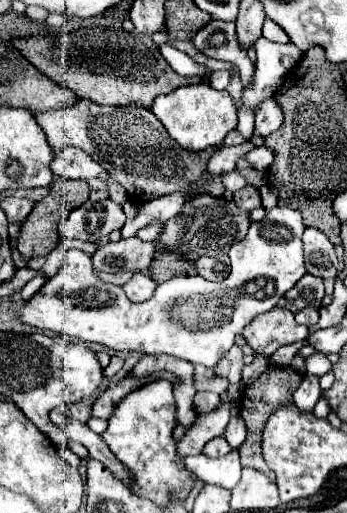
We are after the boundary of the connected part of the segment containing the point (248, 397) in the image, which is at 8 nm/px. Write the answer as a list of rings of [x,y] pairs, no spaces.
[[[269,366],[253,384],[245,386],[243,388],[243,396],[241,396],[241,410],[239,410],[239,416],[243,418],[245,426],[247,426],[247,438],[245,442],[241,444],[239,448],[239,454],[241,454],[241,464],[243,466],[249,466],[249,468],[255,468],[263,474],[267,474],[271,480],[275,480],[275,474],[267,468],[263,456],[261,456],[261,432],[263,432],[263,426],[265,426],[265,420],[269,418],[269,414],[279,408],[279,406],[285,406],[285,404],[293,404],[293,392],[299,388],[303,380],[303,374],[299,374],[297,370],[293,368],[277,368],[277,366]]]

